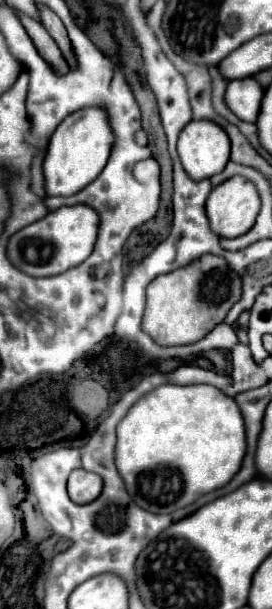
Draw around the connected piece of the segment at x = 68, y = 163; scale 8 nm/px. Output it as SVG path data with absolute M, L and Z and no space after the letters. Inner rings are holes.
M87 107L67 115L55 129L49 141L49 151L43 163L47 195L73 195L87 187L107 165L111 147L115 143L109 115L101 107Z

